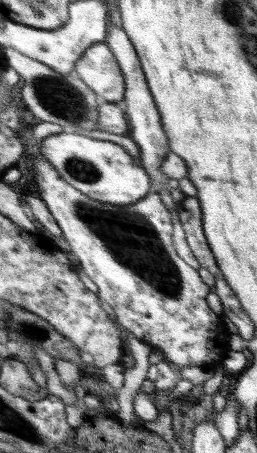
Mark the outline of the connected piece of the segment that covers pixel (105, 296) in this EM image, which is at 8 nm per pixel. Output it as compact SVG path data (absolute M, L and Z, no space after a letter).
M37 152L33 164L35 182L39 188L37 196L43 199L50 214L57 221L63 238L79 259L83 272L97 284L97 296L115 316L115 321L135 334L141 342L161 350L174 366L222 363L231 351L227 341L228 331L221 316L211 311L205 301L211 288L203 283L196 269L177 255L171 239L171 214L162 204L159 193L151 191L144 199L134 202L135 204L103 204L65 182L47 157L40 152Z

